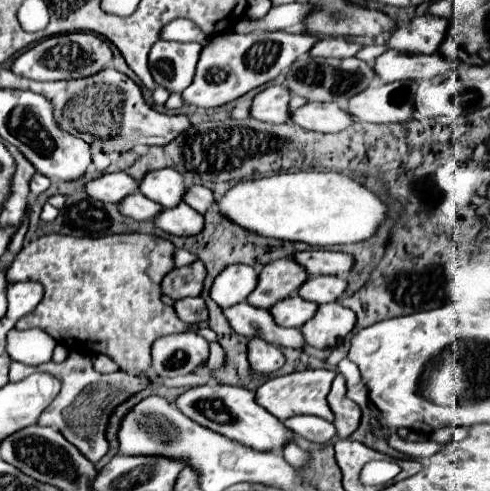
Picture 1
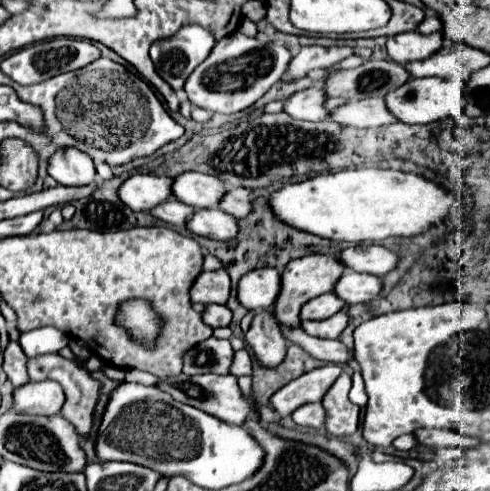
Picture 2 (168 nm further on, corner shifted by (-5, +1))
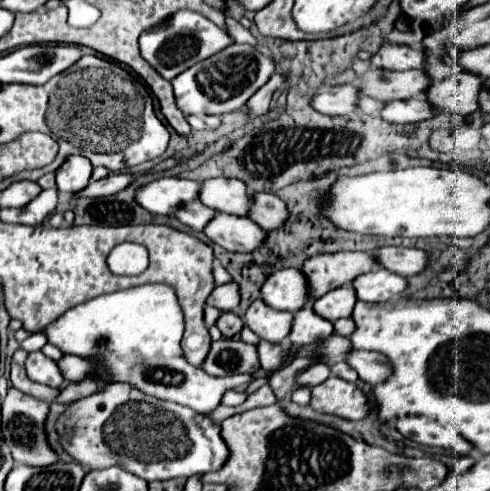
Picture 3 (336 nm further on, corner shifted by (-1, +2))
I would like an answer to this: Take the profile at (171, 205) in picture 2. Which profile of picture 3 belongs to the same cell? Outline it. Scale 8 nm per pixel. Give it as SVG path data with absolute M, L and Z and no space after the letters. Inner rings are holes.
M191 201L191 203L185 203L179 211L175 211L175 219L179 219L183 225L195 229L195 231L201 231L203 225L215 215L217 211L213 209L207 209L205 205L201 205L199 201Z

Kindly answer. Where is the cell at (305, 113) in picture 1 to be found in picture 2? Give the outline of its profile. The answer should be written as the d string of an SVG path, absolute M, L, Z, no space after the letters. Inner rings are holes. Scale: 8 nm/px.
M365 98L365 100L347 102L339 110L333 110L331 120L355 128L371 128L371 126L385 126L385 124L399 122L387 110L383 98Z

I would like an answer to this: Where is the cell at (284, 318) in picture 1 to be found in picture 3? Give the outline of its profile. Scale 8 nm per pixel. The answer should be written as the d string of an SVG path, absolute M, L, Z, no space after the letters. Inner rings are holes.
M339 287L339 289L331 289L329 293L325 293L321 299L317 299L313 303L313 311L319 317L325 317L327 321L337 321L341 317L351 317L351 311L355 307L355 291L351 291L349 287Z

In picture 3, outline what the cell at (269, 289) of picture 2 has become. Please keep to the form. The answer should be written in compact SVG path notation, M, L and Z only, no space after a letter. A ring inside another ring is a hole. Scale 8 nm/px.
M281 269L271 273L261 285L261 301L279 311L299 311L307 303L307 285L299 269Z

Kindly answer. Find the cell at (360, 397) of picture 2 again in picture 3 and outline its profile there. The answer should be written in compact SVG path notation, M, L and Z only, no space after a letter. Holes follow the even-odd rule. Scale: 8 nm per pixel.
M341 361L331 367L332 374L341 377L349 382L356 382L359 377L357 372L352 369L345 361Z

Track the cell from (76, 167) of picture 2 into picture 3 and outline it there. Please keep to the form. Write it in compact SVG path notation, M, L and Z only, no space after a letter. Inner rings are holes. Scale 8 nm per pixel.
M71 155L63 161L57 173L57 189L59 193L77 193L87 187L91 179L91 163L85 157Z

